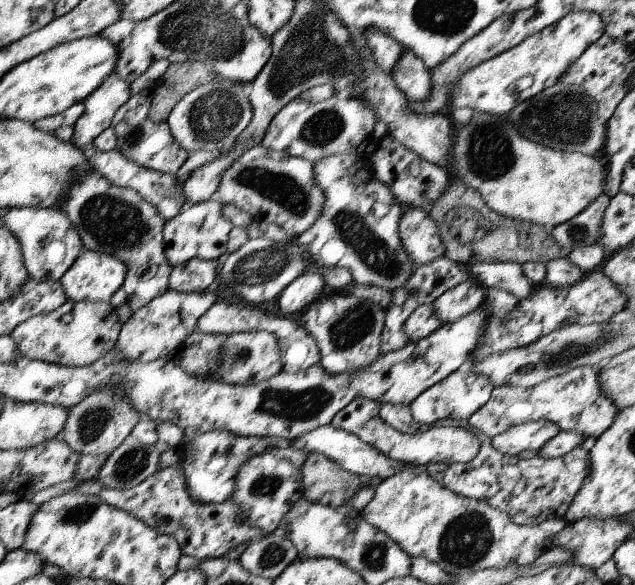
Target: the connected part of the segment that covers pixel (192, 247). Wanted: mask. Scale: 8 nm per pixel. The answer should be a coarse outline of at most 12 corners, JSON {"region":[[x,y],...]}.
{"region":[[218,197],[163,226],[171,268],[221,260],[232,223]]}

